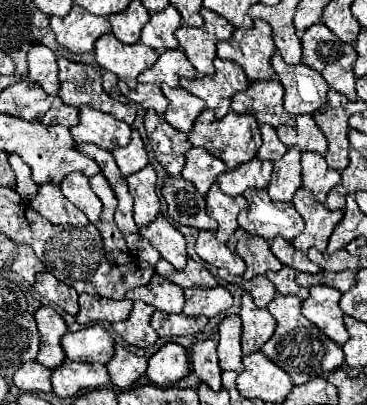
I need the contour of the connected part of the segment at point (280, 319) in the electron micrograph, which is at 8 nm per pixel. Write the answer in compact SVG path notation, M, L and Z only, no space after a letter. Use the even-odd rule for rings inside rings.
M279 296L275 298L267 310L275 316L277 328L273 336L263 344L261 352L271 358L279 368L283 368L293 384L305 384L311 378L323 376L327 372L327 356L329 356L329 372L343 364L343 350L339 344L331 342L315 324L311 324L301 314L301 298L299 296Z

